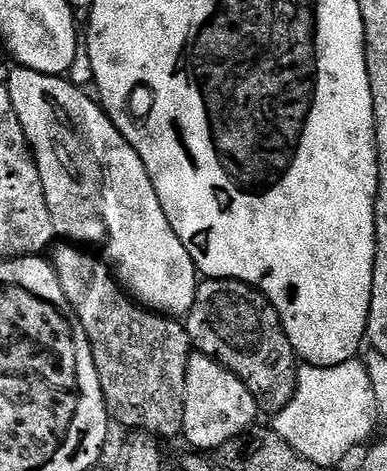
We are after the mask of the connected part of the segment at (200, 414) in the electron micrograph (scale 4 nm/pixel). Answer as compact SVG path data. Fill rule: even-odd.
M194 351L187 365L187 387L184 391L183 423L181 436L191 445L191 450L217 451L224 443L236 439L247 432L260 417L258 401L244 387L244 383L228 367L224 367L214 357Z

